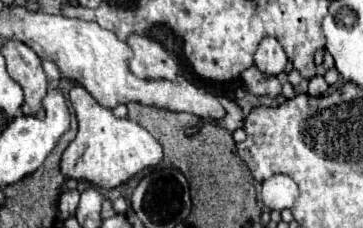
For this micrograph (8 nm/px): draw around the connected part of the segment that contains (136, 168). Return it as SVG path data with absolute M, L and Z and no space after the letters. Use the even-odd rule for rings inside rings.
M82 86L70 90L70 102L78 118L78 134L62 154L62 176L72 180L86 180L98 188L118 188L134 178L138 172L162 162L162 146L136 122L116 118L108 108L100 106Z

